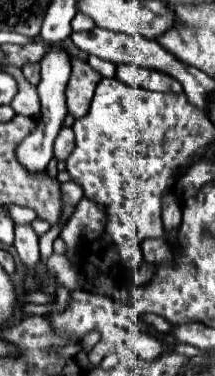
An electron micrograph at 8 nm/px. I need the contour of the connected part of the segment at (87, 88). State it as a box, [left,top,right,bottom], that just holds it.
[65,55,103,119]

